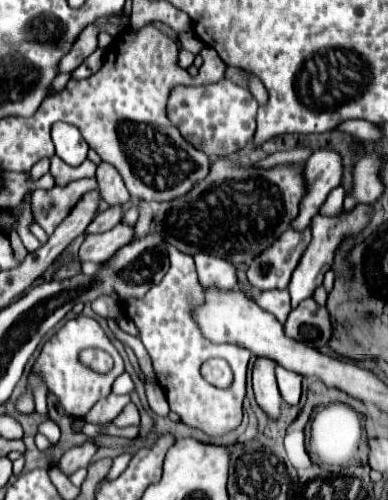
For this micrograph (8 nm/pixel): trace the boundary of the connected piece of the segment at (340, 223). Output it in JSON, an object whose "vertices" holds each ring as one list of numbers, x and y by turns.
{"vertices":[[358,205,354,207,350,213,340,213,338,217,322,217,322,215,316,215,312,219,312,241,308,245,308,249,304,251,298,267,294,269,292,273,292,281,288,285,288,291,290,291,290,297,292,297,292,307,298,307,300,301,312,297,314,289,324,281,324,273,330,269,332,261,334,261,334,253,336,253,336,247,340,245,342,237,344,235,350,235,350,233,358,233,370,219,372,215,372,209,370,205]]}

